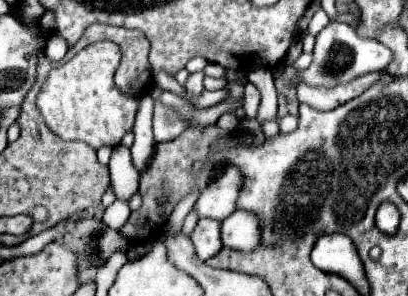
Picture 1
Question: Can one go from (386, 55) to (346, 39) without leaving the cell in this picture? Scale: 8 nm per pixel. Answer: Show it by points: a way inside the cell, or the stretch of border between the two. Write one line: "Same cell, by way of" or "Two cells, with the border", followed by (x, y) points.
Same cell, by way of (380, 61)

